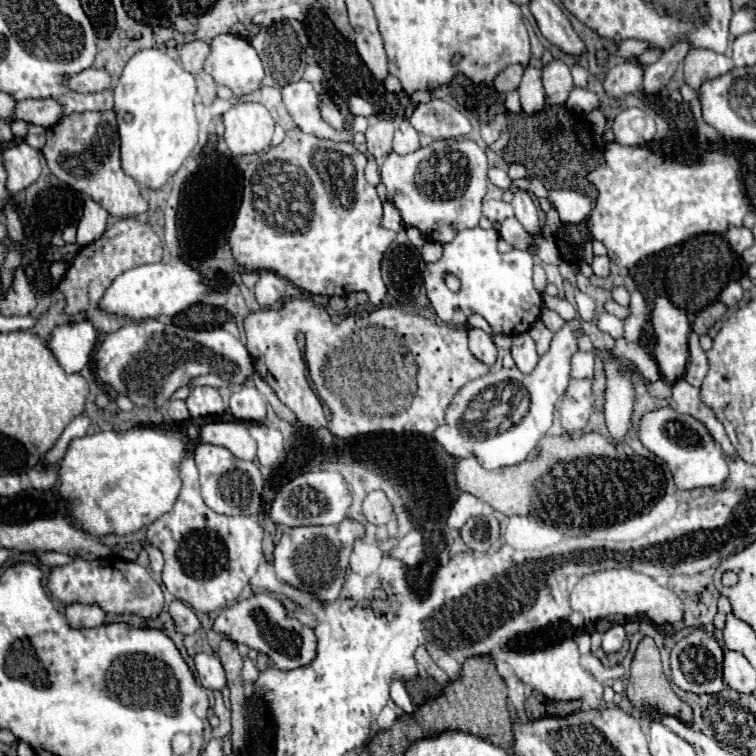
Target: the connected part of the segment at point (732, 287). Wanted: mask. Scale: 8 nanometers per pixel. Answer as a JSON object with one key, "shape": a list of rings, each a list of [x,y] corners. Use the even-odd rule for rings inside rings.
{"shape":[[[738,281],[728,283],[728,285],[722,289],[722,293],[720,293],[720,301],[722,301],[724,305],[728,305],[728,307],[734,307],[740,299],[742,299],[742,287],[740,287]]]}

